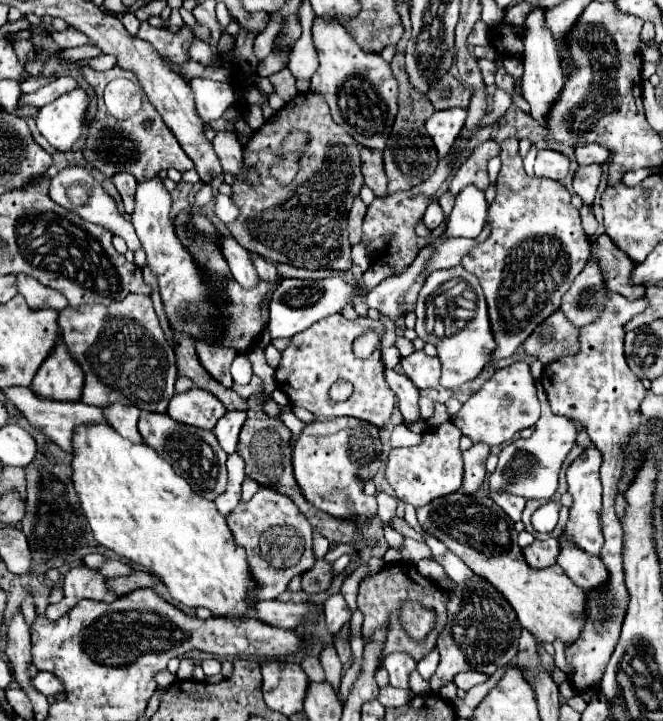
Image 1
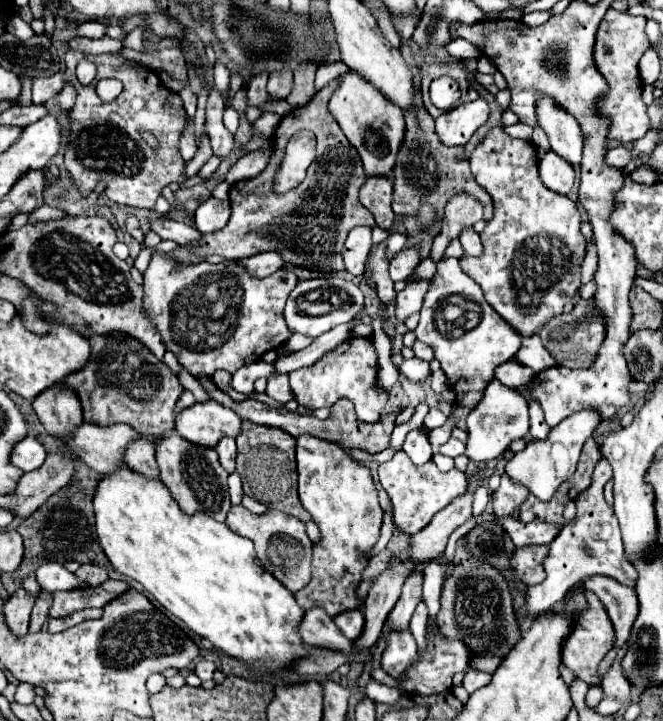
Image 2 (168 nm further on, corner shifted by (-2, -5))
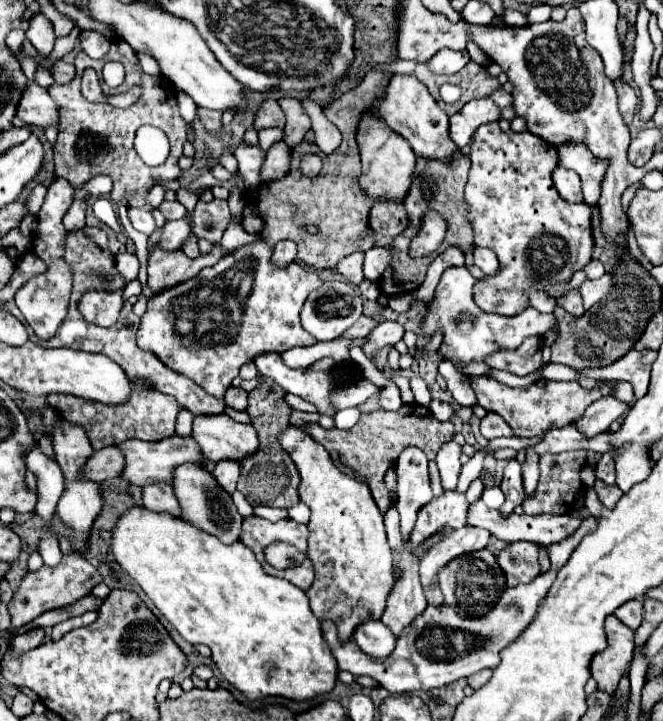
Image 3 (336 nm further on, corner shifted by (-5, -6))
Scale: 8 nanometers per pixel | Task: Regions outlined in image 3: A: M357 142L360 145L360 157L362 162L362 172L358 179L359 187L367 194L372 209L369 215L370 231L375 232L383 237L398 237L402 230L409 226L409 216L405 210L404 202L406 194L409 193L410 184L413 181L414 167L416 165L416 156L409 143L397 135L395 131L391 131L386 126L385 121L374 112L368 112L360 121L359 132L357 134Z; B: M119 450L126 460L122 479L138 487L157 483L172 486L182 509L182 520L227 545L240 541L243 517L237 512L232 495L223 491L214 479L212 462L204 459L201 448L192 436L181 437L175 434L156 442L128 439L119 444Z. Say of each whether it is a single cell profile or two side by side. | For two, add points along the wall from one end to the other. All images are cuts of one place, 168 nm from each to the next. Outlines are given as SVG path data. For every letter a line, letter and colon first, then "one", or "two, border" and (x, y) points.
A: two, border (401, 202), (388, 199), (379, 200), (372, 206)
B: two, border (210, 469), (195, 462), (180, 464), (173, 471), (172, 485)

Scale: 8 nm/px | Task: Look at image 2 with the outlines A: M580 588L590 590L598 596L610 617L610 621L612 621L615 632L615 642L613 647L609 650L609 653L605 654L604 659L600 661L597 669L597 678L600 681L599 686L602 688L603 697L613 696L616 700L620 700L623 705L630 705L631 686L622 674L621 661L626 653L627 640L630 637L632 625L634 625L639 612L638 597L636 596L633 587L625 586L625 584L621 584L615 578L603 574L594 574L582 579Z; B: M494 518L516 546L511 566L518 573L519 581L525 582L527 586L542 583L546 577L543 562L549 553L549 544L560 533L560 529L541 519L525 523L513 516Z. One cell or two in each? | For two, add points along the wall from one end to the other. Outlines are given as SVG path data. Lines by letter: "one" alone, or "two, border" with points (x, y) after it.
A: two, border (626, 643), (618, 650), (613, 663), (600, 682)
B: two, border (548, 545), (532, 545), (516, 547)

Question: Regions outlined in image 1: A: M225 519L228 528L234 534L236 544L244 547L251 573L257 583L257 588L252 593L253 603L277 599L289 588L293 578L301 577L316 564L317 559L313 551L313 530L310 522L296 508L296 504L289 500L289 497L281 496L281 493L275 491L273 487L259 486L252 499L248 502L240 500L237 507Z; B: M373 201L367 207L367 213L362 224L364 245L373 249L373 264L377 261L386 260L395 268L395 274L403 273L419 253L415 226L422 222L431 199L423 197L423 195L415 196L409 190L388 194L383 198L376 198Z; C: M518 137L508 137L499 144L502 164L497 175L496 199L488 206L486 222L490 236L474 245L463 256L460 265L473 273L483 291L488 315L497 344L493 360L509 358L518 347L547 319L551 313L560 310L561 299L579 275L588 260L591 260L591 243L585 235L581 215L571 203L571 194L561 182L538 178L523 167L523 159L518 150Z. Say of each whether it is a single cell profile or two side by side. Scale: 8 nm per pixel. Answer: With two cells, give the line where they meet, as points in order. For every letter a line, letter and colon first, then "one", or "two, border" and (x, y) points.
A: one
B: one
C: one

